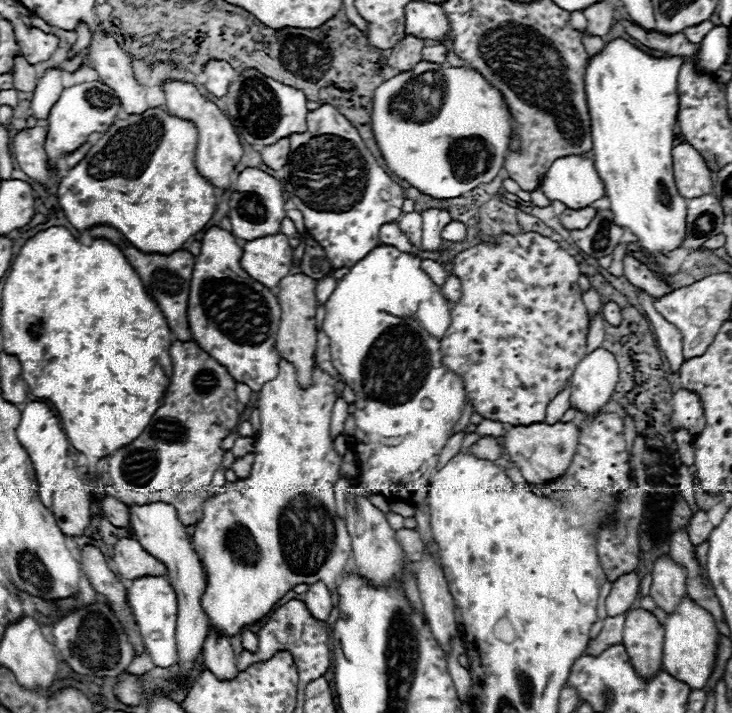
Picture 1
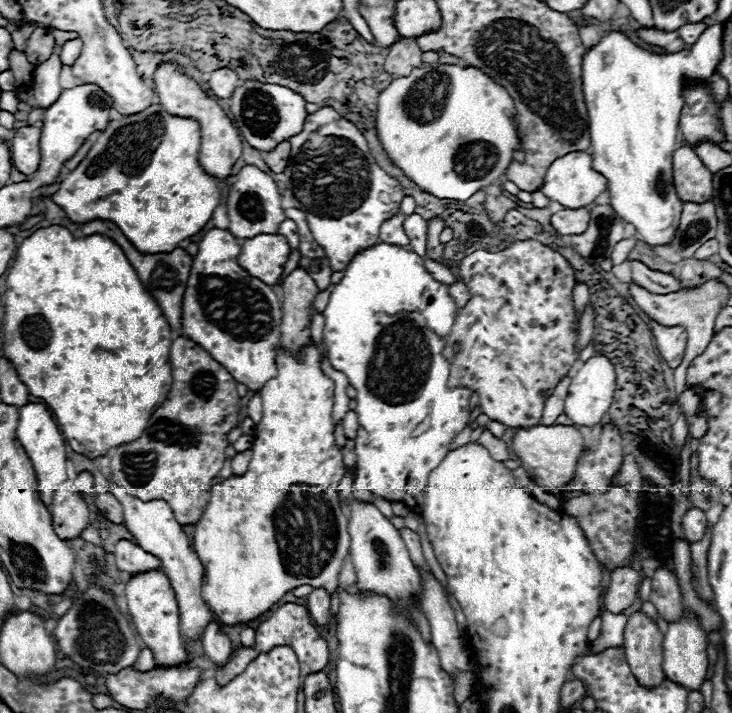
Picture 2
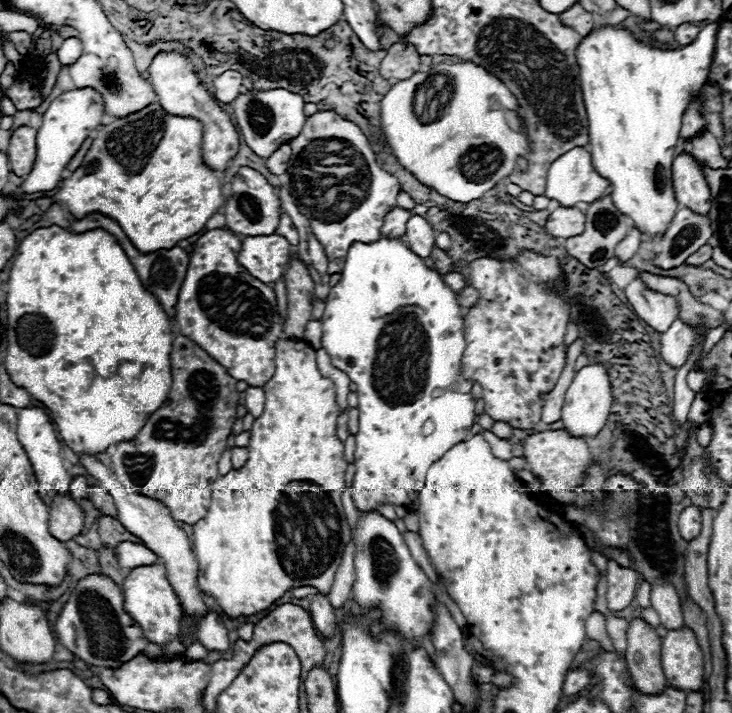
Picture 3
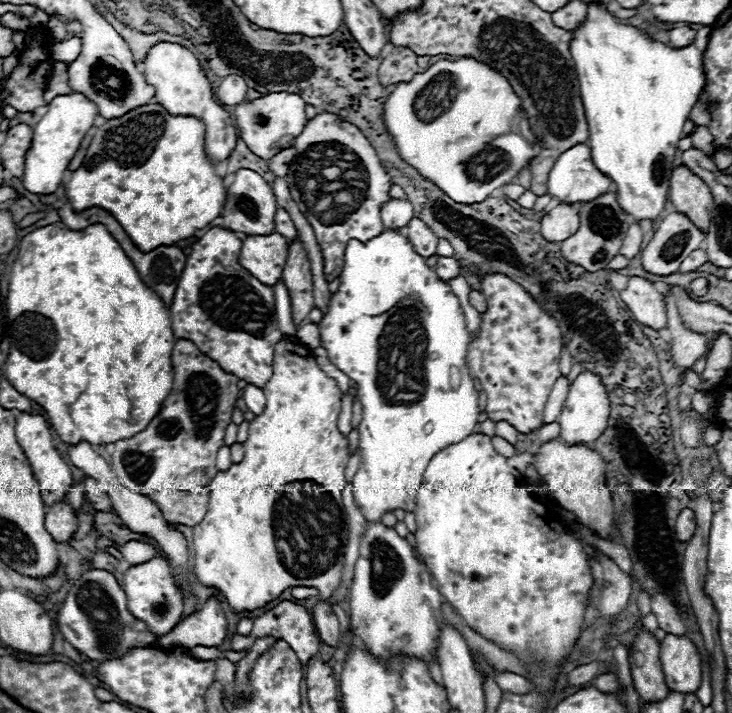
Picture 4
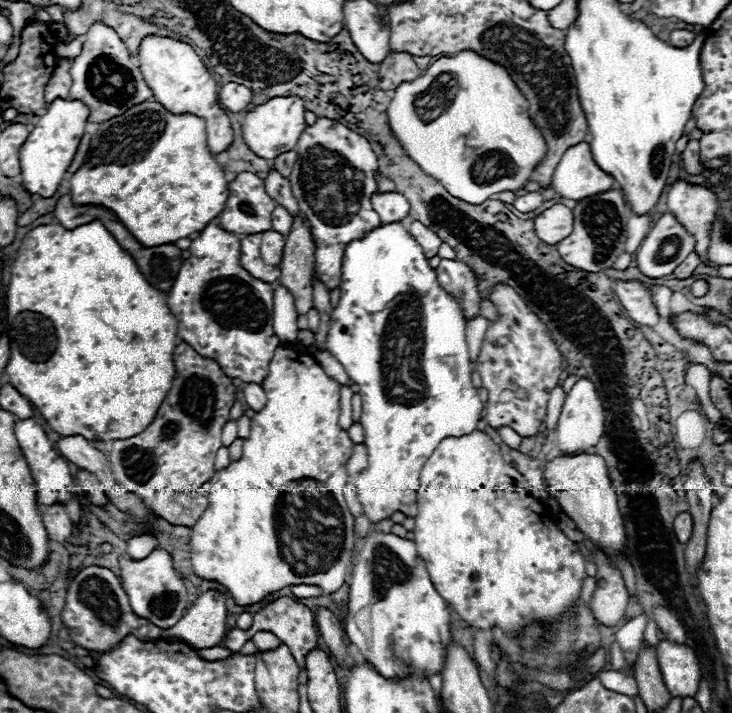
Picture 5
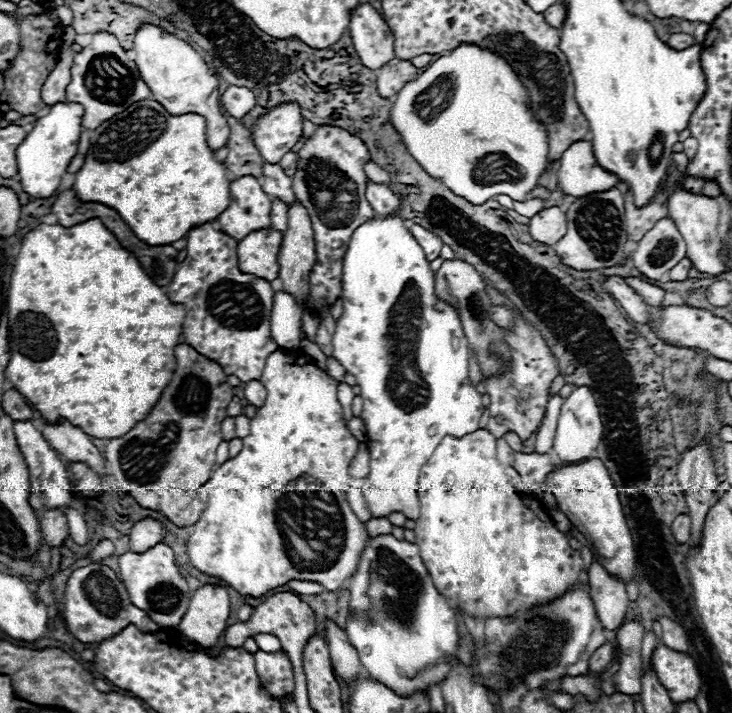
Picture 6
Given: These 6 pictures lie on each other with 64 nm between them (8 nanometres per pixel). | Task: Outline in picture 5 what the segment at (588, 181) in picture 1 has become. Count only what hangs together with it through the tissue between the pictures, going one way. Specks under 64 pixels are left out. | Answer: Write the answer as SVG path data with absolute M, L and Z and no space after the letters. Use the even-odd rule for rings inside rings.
M578 142L570 146L562 154L552 174L554 192L570 200L582 200L592 194L608 192L614 186L616 180L596 166L588 142Z

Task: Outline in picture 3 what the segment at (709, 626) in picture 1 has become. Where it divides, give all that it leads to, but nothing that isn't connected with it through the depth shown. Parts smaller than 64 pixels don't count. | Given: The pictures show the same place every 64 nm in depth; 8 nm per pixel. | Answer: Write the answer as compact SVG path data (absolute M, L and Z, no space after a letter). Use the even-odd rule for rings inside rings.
M690 628L668 630L662 638L662 670L674 688L696 692L704 684L704 654Z

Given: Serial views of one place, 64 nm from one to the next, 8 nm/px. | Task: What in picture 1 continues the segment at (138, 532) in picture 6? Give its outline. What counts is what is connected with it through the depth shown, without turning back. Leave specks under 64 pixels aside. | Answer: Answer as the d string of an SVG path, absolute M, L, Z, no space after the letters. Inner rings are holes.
M120 538L114 546L114 566L116 572L126 580L136 580L144 576L168 576L168 568L150 556L138 540Z

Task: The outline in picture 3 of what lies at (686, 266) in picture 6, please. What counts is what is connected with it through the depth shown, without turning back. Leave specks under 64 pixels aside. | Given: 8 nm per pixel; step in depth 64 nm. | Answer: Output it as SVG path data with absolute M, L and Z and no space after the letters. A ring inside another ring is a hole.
M704 244L700 250L696 250L696 254L692 254L692 256L686 260L686 264L700 266L700 264L704 264L710 256L712 256L712 246L710 246L710 244Z

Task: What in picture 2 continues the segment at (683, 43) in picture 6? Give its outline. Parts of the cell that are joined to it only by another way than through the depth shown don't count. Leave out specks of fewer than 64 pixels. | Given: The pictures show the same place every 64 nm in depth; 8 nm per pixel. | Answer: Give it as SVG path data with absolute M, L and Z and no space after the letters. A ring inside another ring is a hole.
M698 22L698 24L686 24L686 26L678 28L678 34L680 34L680 38L682 38L686 44L692 46L692 44L700 38L700 34L702 34L706 28L708 28L708 24L704 24L704 22Z

